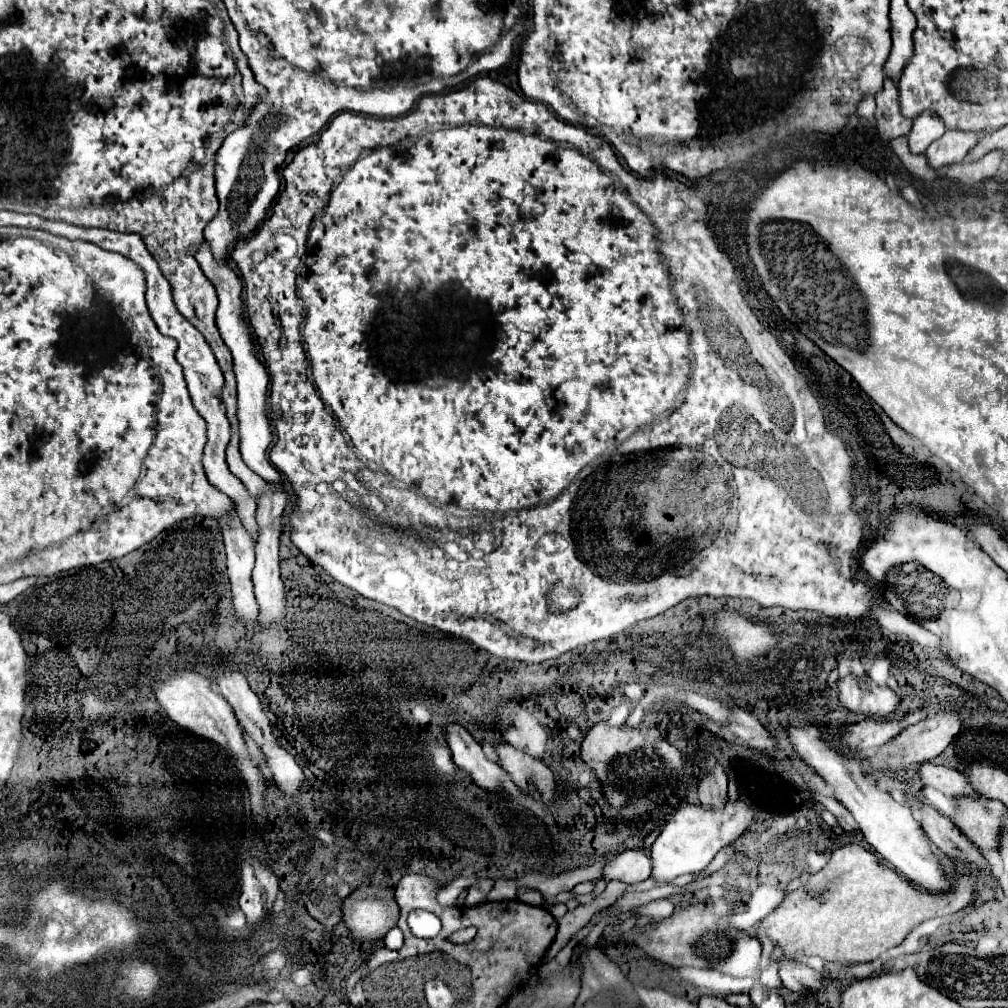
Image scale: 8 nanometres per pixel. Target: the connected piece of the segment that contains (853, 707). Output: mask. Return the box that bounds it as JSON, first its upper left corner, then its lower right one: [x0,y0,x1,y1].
[838,676,900,718]

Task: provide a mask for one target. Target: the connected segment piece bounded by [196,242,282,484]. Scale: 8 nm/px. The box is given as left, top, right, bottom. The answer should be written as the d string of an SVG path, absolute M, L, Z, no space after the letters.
M204 242L198 252L196 252L196 260L202 268L202 272L208 276L208 280L214 284L216 294L218 294L218 310L216 310L216 326L220 330L222 340L226 342L226 346L232 352L234 358L234 374L238 380L238 420L240 420L240 452L242 458L246 462L246 466L250 470L254 470L256 474L260 474L266 482L272 484L280 484L282 478L278 474L278 470L270 464L266 452L268 446L272 442L272 428L268 422L268 414L266 414L266 390L268 390L268 372L264 368L264 364L256 358L256 348L252 346L252 334L248 330L248 322L244 318L244 302L242 302L242 282L238 280L238 276L228 268L228 264L220 264L216 262L216 258L212 256L208 244Z

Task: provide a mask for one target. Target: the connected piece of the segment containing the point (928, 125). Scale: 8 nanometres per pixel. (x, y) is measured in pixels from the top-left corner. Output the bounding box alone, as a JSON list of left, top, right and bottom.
[908,114,944,154]

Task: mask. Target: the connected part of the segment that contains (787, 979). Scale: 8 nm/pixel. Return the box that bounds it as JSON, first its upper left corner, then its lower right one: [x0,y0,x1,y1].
[778,960,830,992]

